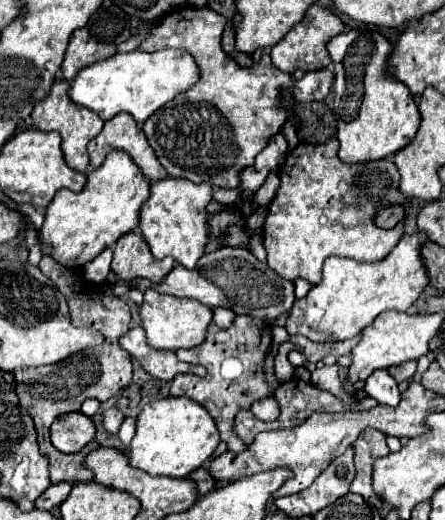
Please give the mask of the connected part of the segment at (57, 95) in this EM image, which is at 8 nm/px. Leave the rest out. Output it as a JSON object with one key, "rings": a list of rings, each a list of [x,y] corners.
{"rings":[[[55,80],[55,84],[51,86],[51,92],[35,104],[33,112],[31,112],[31,118],[33,118],[33,124],[39,128],[39,130],[57,130],[63,138],[61,142],[61,150],[65,154],[65,162],[73,168],[73,170],[81,170],[85,172],[87,166],[89,166],[89,158],[87,158],[87,142],[93,140],[101,128],[103,128],[103,120],[91,112],[89,108],[83,108],[83,106],[75,106],[73,100],[69,98],[69,82],[65,80]]]}

